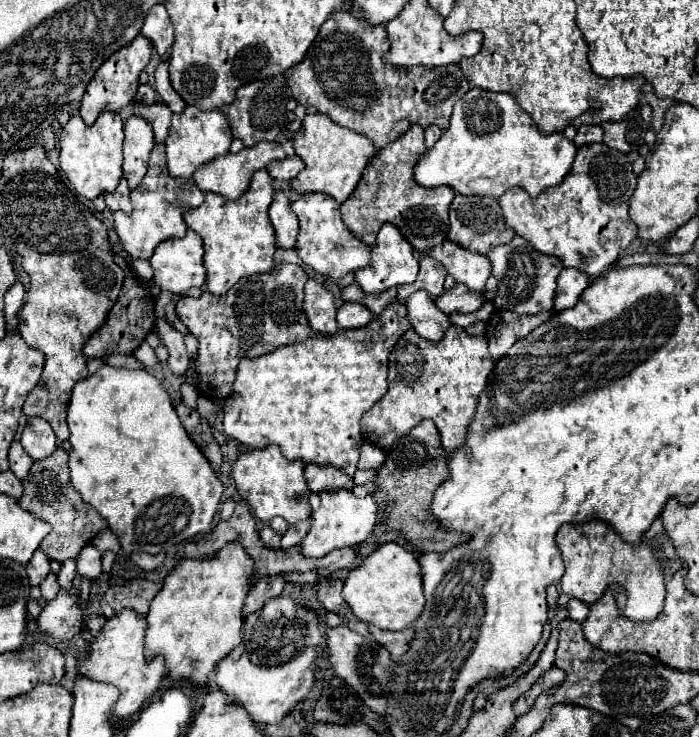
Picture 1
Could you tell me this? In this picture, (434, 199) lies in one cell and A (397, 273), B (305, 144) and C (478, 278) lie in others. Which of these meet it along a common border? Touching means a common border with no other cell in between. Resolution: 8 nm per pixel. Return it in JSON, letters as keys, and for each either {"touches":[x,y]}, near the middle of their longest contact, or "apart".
{"A":{"touches":[397,229]},"B":{"touches":[361,176]},"C":{"touches":[436,245]}}

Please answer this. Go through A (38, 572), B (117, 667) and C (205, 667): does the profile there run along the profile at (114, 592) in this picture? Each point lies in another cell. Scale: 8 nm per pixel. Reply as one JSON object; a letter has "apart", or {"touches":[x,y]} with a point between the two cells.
{"A":"apart","B":{"touches":[127,609]},"C":{"touches":[152,599]}}

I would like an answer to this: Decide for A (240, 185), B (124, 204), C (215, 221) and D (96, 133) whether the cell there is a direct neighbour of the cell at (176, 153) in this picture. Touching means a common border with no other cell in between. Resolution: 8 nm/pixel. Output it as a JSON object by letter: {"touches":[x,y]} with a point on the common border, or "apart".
{"A":{"touches":[209,162]},"B":"apart","C":"apart","D":"apart"}

